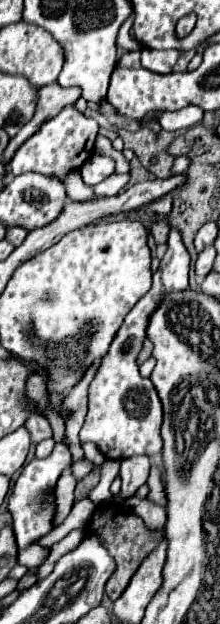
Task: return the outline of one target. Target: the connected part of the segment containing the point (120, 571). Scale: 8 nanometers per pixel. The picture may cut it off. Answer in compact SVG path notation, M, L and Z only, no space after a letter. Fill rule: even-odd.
M112 503L98 507L98 511L92 517L90 531L94 531L96 535L100 535L102 543L106 543L106 549L110 551L110 555L116 561L116 571L114 571L114 575L106 583L106 595L112 601L116 601L118 595L124 593L124 587L130 583L130 579L136 573L136 569L140 567L140 563L158 547L158 543L162 541L164 531L162 529L150 531L140 517L130 515L130 513L124 513L124 511L120 511L120 507L116 507Z

